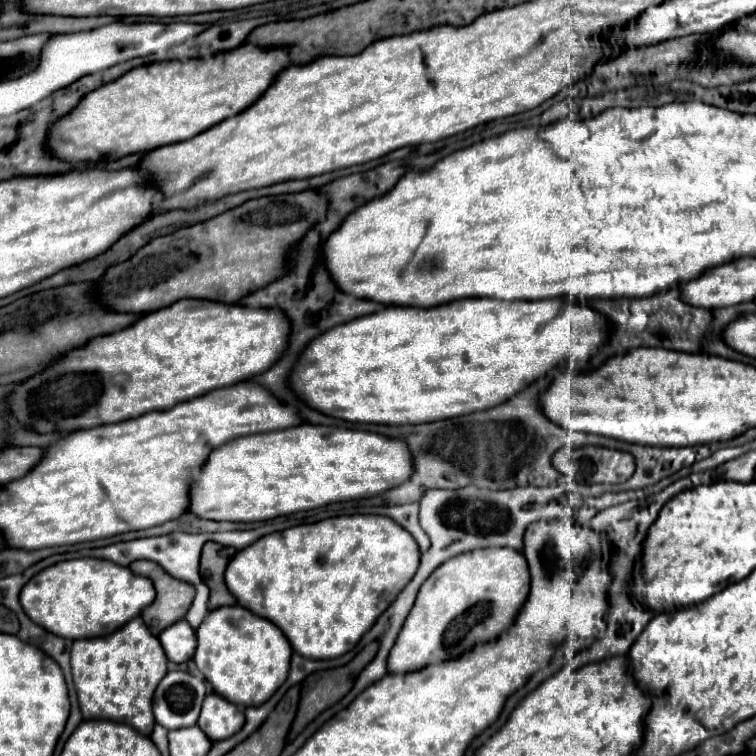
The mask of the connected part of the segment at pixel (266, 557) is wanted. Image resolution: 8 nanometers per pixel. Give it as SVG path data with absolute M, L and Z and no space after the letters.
M354 514L262 536L230 560L226 586L240 606L272 620L272 624L286 632L288 642L292 644L294 640L294 652L306 658L336 658L352 650L362 634L372 628L376 618L396 600L400 590L416 574L418 562L418 544L410 532L384 516Z

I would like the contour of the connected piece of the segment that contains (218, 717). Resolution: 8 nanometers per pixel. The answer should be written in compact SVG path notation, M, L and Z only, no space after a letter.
M208 694L204 698L198 726L212 742L226 740L244 726L244 714L236 704L224 700L222 696Z

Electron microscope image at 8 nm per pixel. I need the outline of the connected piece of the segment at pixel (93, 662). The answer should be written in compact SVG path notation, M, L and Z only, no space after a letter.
M140 616L112 632L112 636L74 640L70 664L84 720L104 718L124 722L144 736L152 734L152 696L158 682L168 672L168 658L160 640L148 632Z

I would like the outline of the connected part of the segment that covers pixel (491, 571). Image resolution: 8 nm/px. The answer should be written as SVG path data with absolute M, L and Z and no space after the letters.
M480 548L446 560L422 584L418 598L388 656L388 672L414 672L464 654L478 642L500 636L530 592L526 558L512 548Z

